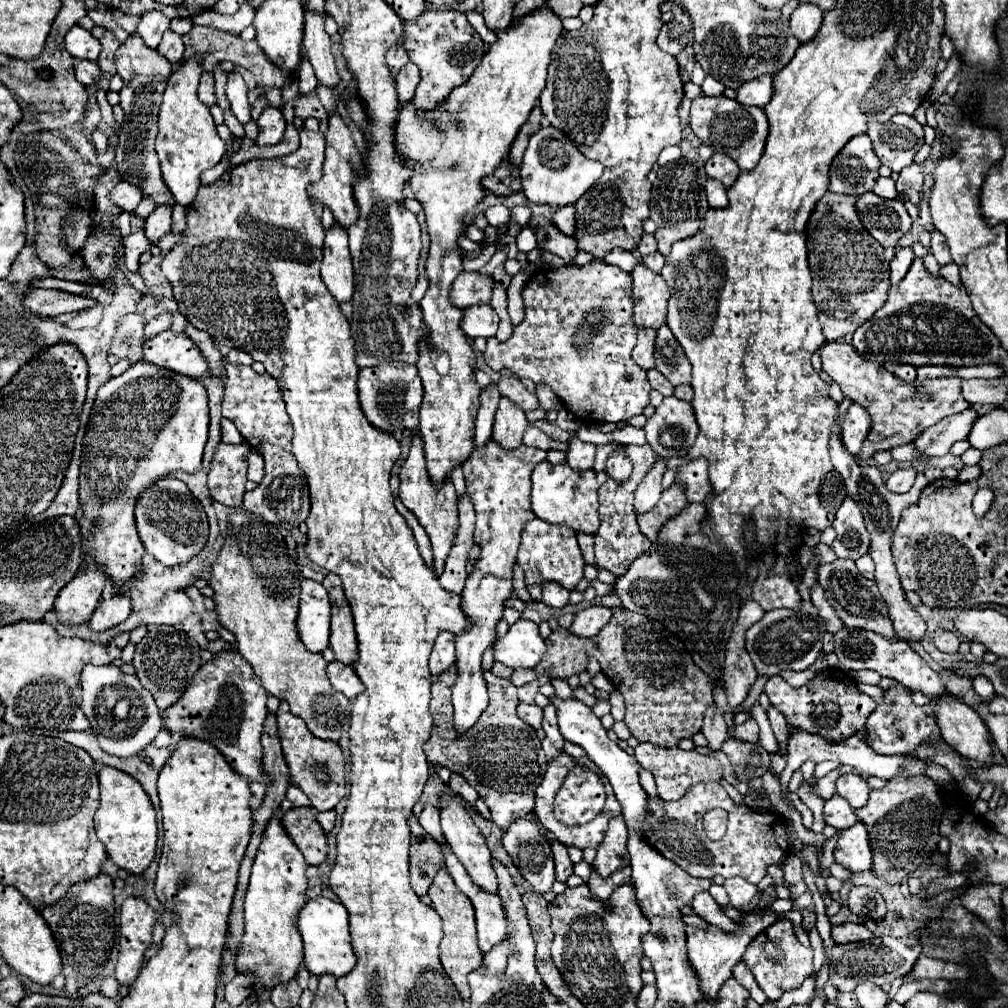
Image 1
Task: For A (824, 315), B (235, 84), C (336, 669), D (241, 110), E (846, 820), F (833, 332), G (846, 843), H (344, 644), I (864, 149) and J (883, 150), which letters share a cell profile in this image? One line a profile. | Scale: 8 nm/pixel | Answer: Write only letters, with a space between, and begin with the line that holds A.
A F
B D
C
E
G
H
I
J

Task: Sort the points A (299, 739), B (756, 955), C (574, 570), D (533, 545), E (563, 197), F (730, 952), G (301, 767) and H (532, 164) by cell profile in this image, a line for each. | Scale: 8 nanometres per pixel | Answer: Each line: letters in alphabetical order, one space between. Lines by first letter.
A G
B
C D
E H
F

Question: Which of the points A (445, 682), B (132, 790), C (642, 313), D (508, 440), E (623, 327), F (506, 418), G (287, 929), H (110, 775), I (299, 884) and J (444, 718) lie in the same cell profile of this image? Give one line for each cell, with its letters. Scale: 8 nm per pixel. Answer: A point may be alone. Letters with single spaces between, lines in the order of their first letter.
A J
B H
C
D F
E
G I

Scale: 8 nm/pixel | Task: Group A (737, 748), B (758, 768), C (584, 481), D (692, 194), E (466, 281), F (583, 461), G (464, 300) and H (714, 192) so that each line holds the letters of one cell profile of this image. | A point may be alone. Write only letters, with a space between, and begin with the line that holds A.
A B
C
D
E G
F
H

